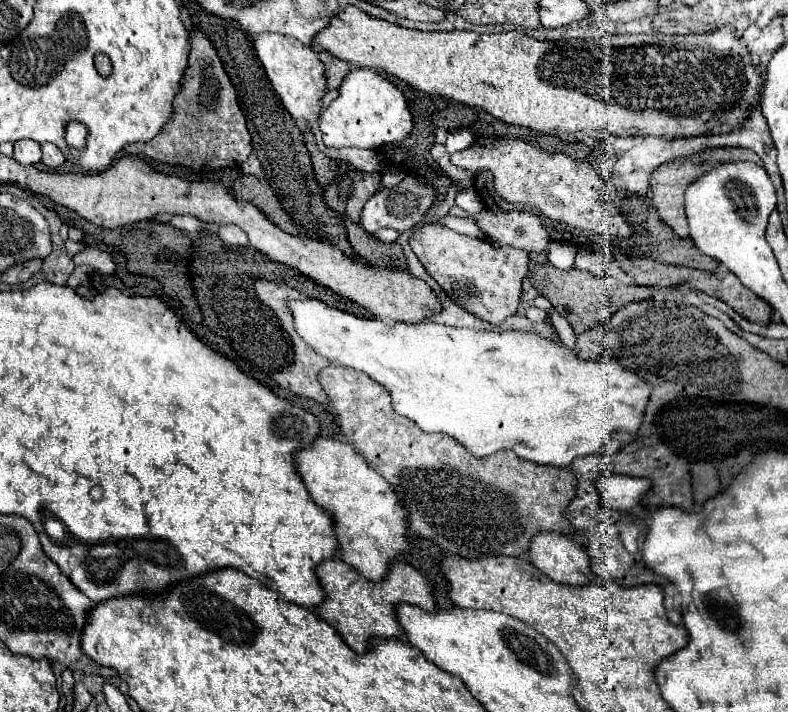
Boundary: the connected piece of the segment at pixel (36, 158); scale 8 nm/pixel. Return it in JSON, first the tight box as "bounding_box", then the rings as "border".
{"bounding_box":[13,139,41,165],"border":[[[21,139],[15,143],[13,159],[21,165],[37,165],[41,161],[41,145],[31,139]]]}

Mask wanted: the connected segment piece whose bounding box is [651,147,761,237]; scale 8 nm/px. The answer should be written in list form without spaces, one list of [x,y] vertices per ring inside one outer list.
[[[715,147],[715,149],[707,149],[701,153],[695,153],[693,157],[677,157],[677,161],[669,161],[667,165],[659,165],[659,169],[651,171],[651,199],[653,205],[659,213],[659,217],[679,235],[679,237],[687,237],[687,219],[685,219],[685,211],[683,211],[683,193],[687,189],[687,185],[707,173],[711,167],[715,167],[717,163],[725,163],[725,161],[753,161],[753,163],[761,163],[759,157],[749,151],[749,149],[739,149],[739,147]]]

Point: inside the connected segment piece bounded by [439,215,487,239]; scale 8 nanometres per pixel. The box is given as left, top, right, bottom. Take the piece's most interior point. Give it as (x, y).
(467, 226)

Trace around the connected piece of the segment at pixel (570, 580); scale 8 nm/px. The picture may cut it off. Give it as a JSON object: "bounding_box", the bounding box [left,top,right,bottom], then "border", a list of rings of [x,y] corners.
{"bounding_box":[527,531,595,585],"border":[[[539,531],[531,539],[527,555],[541,573],[557,583],[583,585],[595,579],[589,569],[587,553],[565,533]]]}

